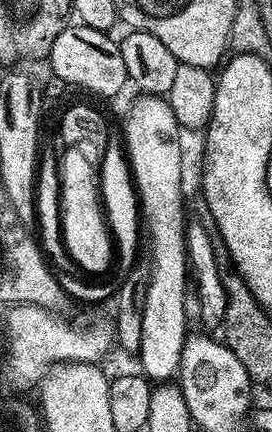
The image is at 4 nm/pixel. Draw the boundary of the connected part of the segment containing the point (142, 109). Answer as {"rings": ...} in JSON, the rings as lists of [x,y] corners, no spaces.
{"rings":[[[146,96],[141,100],[143,102],[127,116],[124,125],[124,149],[137,187],[140,214],[154,238],[154,264],[150,268],[143,332],[136,354],[142,357],[141,373],[162,384],[177,375],[188,337],[183,313],[184,296],[188,293],[188,217],[182,211],[182,142],[178,139],[180,127],[176,116],[172,116],[172,108],[165,97]]]}

